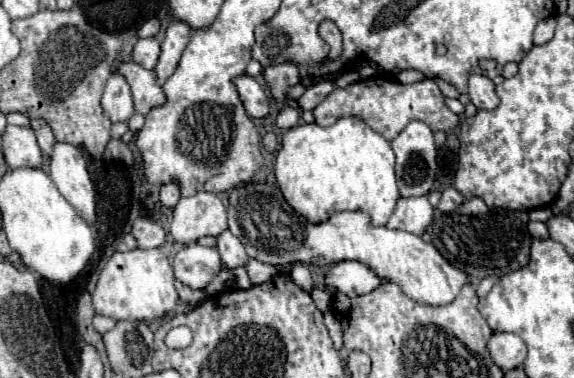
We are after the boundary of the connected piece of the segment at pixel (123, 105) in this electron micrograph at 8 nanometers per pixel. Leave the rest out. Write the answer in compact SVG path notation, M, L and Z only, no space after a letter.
M110 75L104 95L102 95L102 111L112 123L116 123L116 121L126 123L134 115L132 93L130 93L130 87L124 77Z

